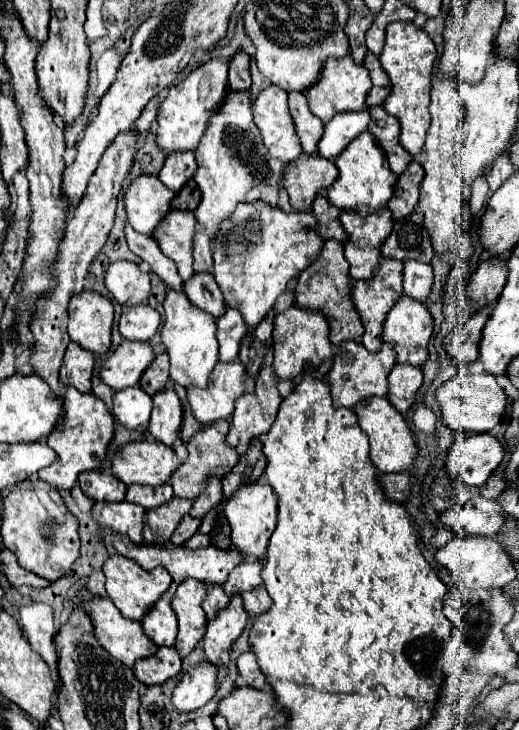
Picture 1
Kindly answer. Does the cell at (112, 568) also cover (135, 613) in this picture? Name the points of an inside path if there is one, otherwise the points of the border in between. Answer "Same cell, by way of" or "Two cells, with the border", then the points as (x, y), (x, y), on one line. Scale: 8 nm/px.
Same cell, by way of (120, 584)

